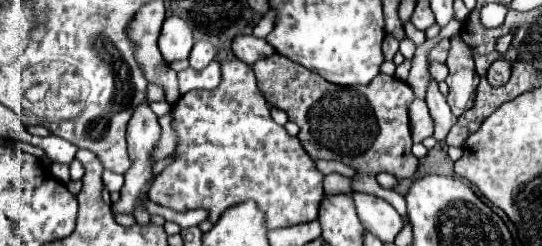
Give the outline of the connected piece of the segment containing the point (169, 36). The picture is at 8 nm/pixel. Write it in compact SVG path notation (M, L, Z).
M167 16L163 22L163 30L159 36L159 50L163 58L171 64L175 60L183 60L189 56L193 48L193 32L189 24L181 16Z

